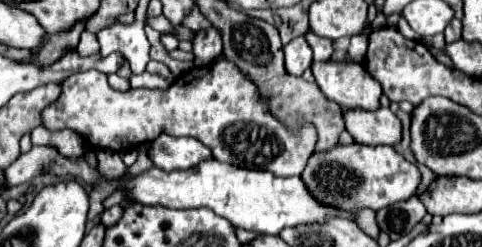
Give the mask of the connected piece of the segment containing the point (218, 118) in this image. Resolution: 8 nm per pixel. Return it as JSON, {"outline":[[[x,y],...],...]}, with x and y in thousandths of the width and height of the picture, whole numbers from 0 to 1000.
{"outline":[[[456,239],[427,271],[402,271],[390,296],[365,312],[357,344],[344,368],[332,360],[266,360],[266,368],[241,368],[224,344],[220,304],[207,287],[170,287],[154,296],[129,336],[129,385],[124,401],[95,433],[87,457],[87,498],[116,530],[116,522],[149,522],[178,555],[178,571],[191,595],[224,595],[245,619],[261,619],[278,595],[286,595],[299,571],[320,571],[336,530],[361,555],[402,555],[415,579],[423,579],[448,652],[477,660],[490,676],[510,684],[544,684],[560,692],[573,717],[602,717],[622,709],[635,676],[635,644],[647,628],[656,595],[656,514],[643,498],[631,498],[618,530],[598,522],[577,474],[564,466],[556,401],[548,401],[535,368],[535,352],[494,287],[485,255],[473,239]]]}

